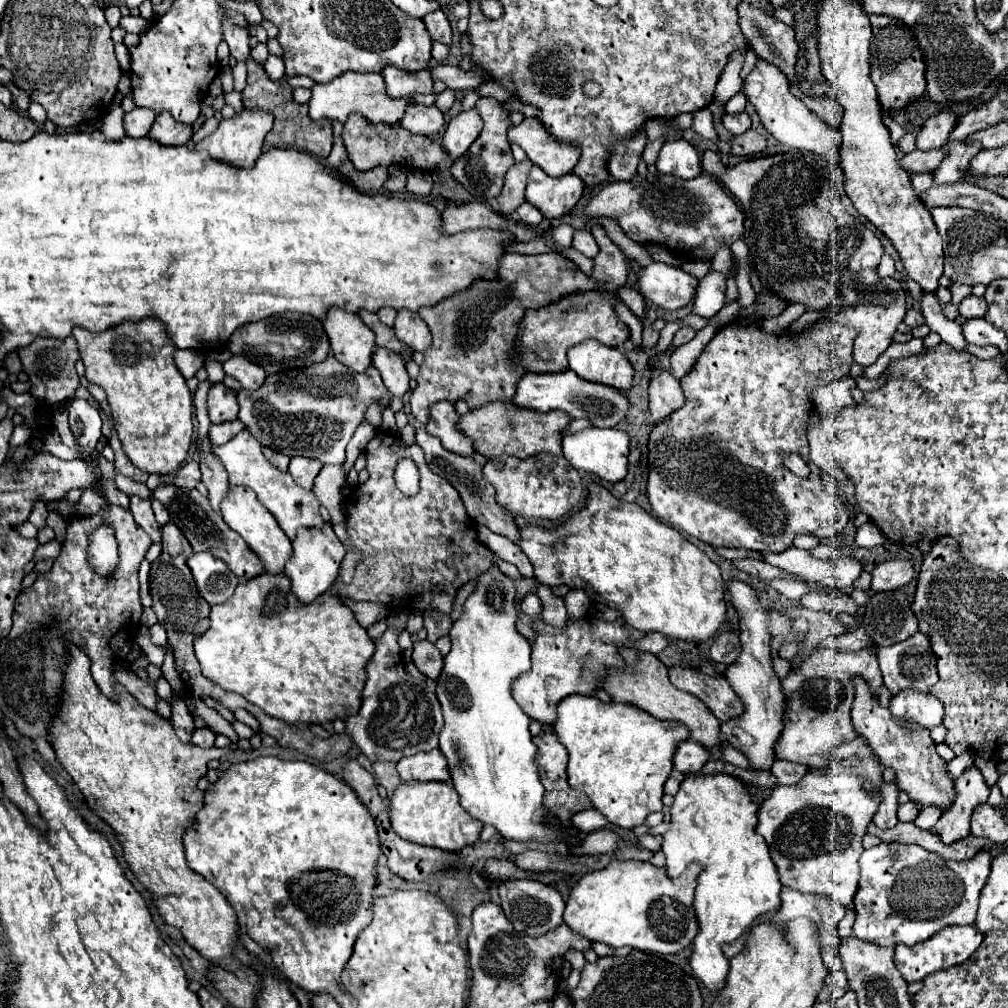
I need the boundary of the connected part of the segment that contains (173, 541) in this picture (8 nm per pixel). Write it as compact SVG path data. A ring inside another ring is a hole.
M168 522L164 528L162 528L162 554L156 562L152 562L152 570L150 570L150 596L154 600L152 604L152 610L156 612L156 618L158 622L166 628L168 632L168 644L172 646L174 650L174 658L176 658L176 672L180 676L180 680L184 682L184 688L186 688L186 694L192 696L192 698L198 698L202 700L204 696L212 698L216 704L228 708L230 712L238 710L238 708L244 708L248 712L252 712L258 720L260 720L260 726L264 728L264 732L268 736L274 738L274 726L286 726L282 720L276 720L272 716L268 716L266 712L262 712L258 706L250 704L248 700L242 700L242 696L234 696L222 688L218 688L216 684L210 684L210 680L206 680L200 672L200 664L194 656L194 640L198 636L202 636L208 626L210 626L210 604L198 594L198 588L196 588L196 582L192 578L192 572L186 564L186 560L194 554L190 542L186 540L186 536L172 524Z

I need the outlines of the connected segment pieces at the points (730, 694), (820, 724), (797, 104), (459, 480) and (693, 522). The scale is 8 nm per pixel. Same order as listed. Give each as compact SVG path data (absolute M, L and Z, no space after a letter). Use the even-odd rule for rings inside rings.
M670 668L668 672L674 686L698 696L720 722L728 722L742 714L744 706L724 676L708 676L692 668Z
M834 646L818 648L802 662L798 670L792 670L782 680L782 690L786 696L786 728L776 744L778 760L798 762L808 768L826 768L830 764L832 750L856 738L850 720L854 702L852 678L856 676L863 676L869 683L871 693L879 695L884 682L874 646L862 650L838 650Z
M758 58L754 70L748 74L744 80L744 90L742 94L748 98L748 102L754 106L758 112L764 128L784 146L798 148L798 150L808 150L812 154L822 156L824 162L828 162L832 168L840 170L840 132L836 128L830 128L824 120L820 120L814 112L810 112L802 100L794 98L788 92L790 82L778 68L772 68L770 62Z
M418 428L418 430L416 430L416 444L424 450L428 468L430 468L434 474L446 478L446 480L458 490L458 494L460 494L460 498L462 498L462 502L464 502L464 506L466 506L468 516L470 516L476 524L484 524L484 526L488 526L492 532L502 534L502 536L506 536L506 538L512 540L512 542L518 542L518 540L520 540L520 530L518 530L516 520L506 512L506 508L504 508L502 504L496 502L494 486L484 478L482 466L478 466L470 456L458 456L458 454L454 454L454 452L448 452L446 448L442 448L440 440L434 438L432 434L428 434L424 428Z
M762 290L758 302L762 304L760 316L738 316L716 332L692 370L680 380L686 404L668 416L666 422L654 426L648 442L648 500L662 522L714 548L746 548L776 554L788 550L798 534L812 534L822 540L832 538L850 520L846 502L826 490L818 466L808 456L806 426L814 408L810 398L812 390L848 376L854 362L852 344L856 330L836 322L816 322L802 332L786 330L772 334L760 326L760 320L780 316L790 302L770 290ZM834 352L840 352L842 358L838 372L830 368L830 354ZM782 452L800 454L812 470L810 478L796 478L784 466Z

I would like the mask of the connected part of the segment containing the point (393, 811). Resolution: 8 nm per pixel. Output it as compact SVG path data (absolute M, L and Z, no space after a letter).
M426 782L426 784L400 784L394 792L394 796L390 798L390 820L392 820L392 828L398 836L402 836L404 840L410 840L414 844L422 844L422 846L432 846L432 848L440 848L440 850L448 850L448 852L458 852L464 846L472 846L482 830L482 824L478 820L474 820L472 816L466 816L466 810L458 804L458 794L454 792L454 786L450 782Z

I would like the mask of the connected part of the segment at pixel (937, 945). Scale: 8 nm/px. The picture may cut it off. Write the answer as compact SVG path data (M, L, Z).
M966 926L966 928L944 928L942 932L938 932L938 936L932 936L930 940L916 944L914 948L906 948L904 944L896 946L896 954L894 954L894 964L900 970L900 974L904 976L904 980L914 982L914 980L922 980L924 976L938 972L938 970L946 970L952 966L958 966L962 962L966 962L974 950L982 944L982 934L974 928L974 926Z

